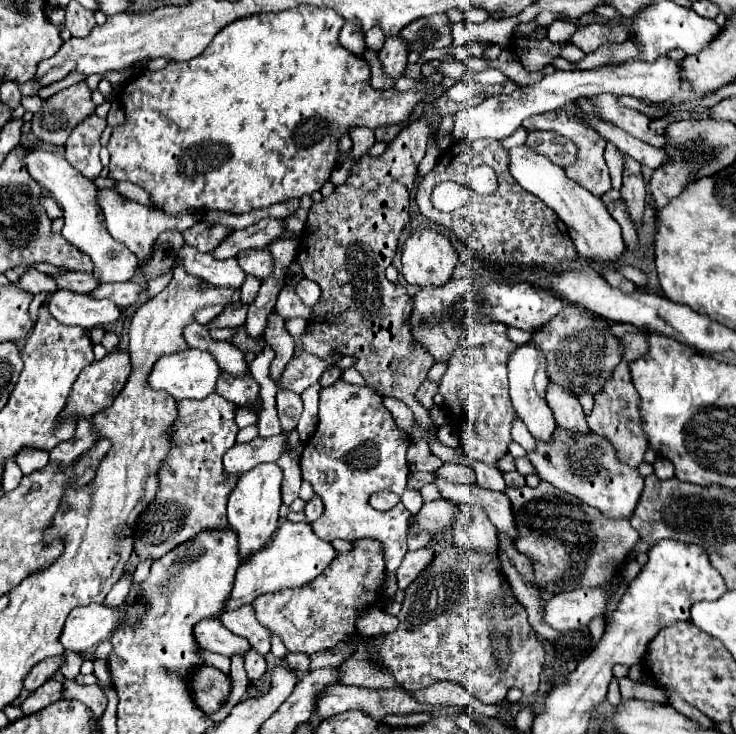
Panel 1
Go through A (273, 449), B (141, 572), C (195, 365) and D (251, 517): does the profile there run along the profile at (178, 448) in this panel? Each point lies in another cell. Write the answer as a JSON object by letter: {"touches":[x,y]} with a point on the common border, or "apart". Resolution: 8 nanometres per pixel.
{"A":{"touches":[223,465]},"B":{"touches":[147,559]},"C":{"touches":[196,399]},"D":{"touches":[227,502]}}

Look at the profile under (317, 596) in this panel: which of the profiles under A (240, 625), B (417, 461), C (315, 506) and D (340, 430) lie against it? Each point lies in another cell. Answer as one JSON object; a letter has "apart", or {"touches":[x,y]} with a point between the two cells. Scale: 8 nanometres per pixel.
{"A":{"touches":[258,619]},"B":"apart","C":"apart","D":{"touches":[382,549]}}

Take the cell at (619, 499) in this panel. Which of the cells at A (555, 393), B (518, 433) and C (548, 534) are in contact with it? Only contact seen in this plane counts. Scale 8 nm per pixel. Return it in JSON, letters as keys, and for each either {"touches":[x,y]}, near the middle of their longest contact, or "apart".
{"A":{"touches":[571,434]},"B":{"touches":[535,449]},"C":{"touches":[584,501]}}

